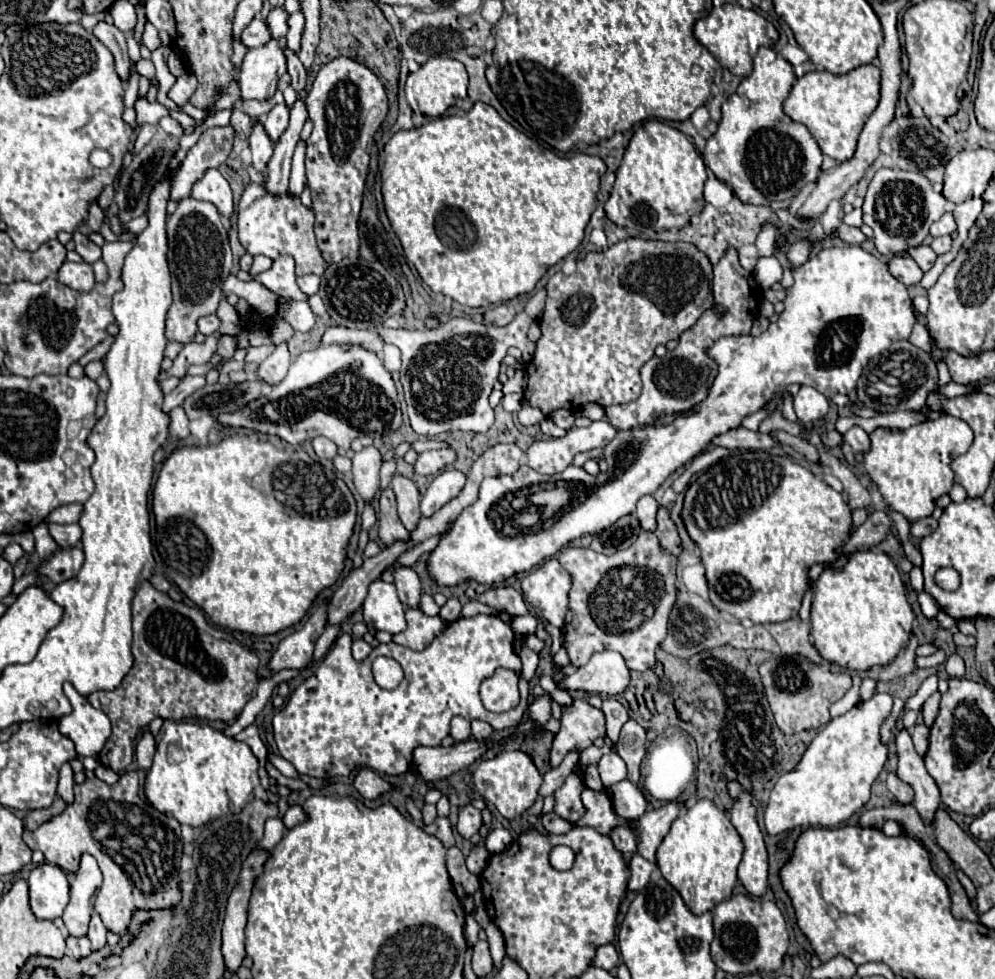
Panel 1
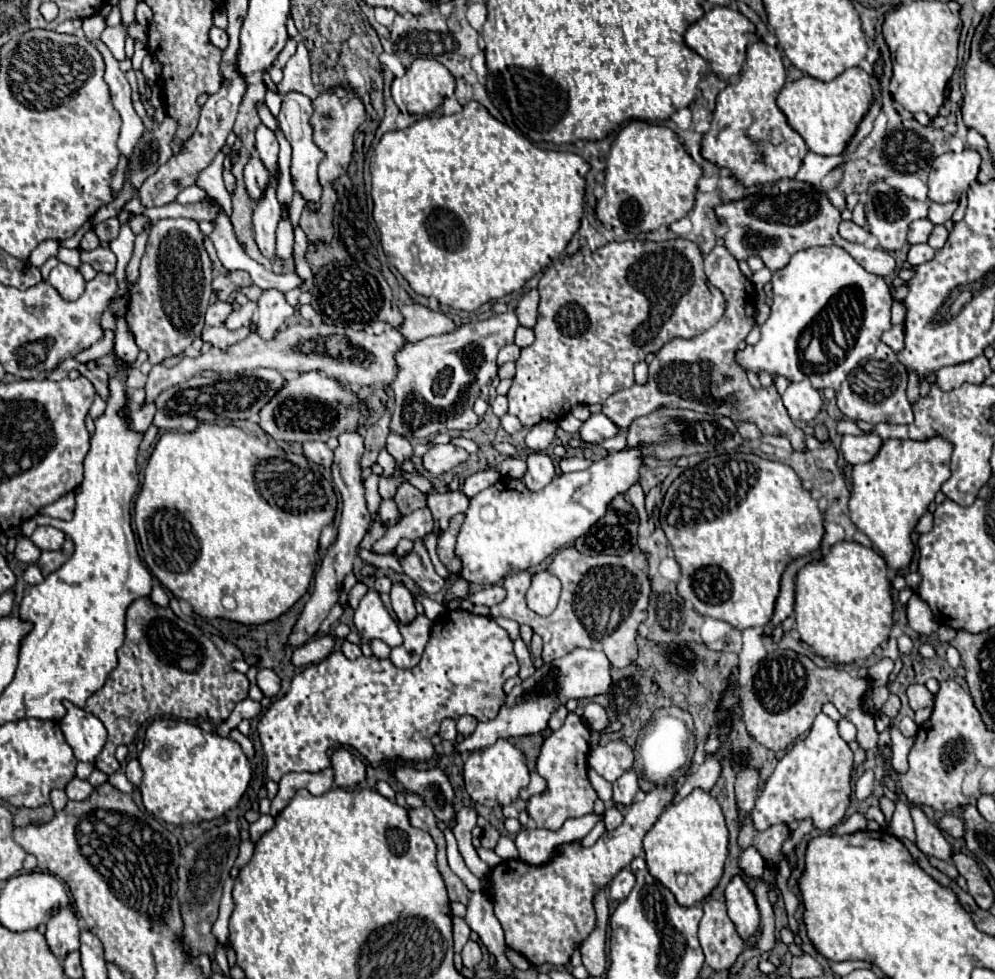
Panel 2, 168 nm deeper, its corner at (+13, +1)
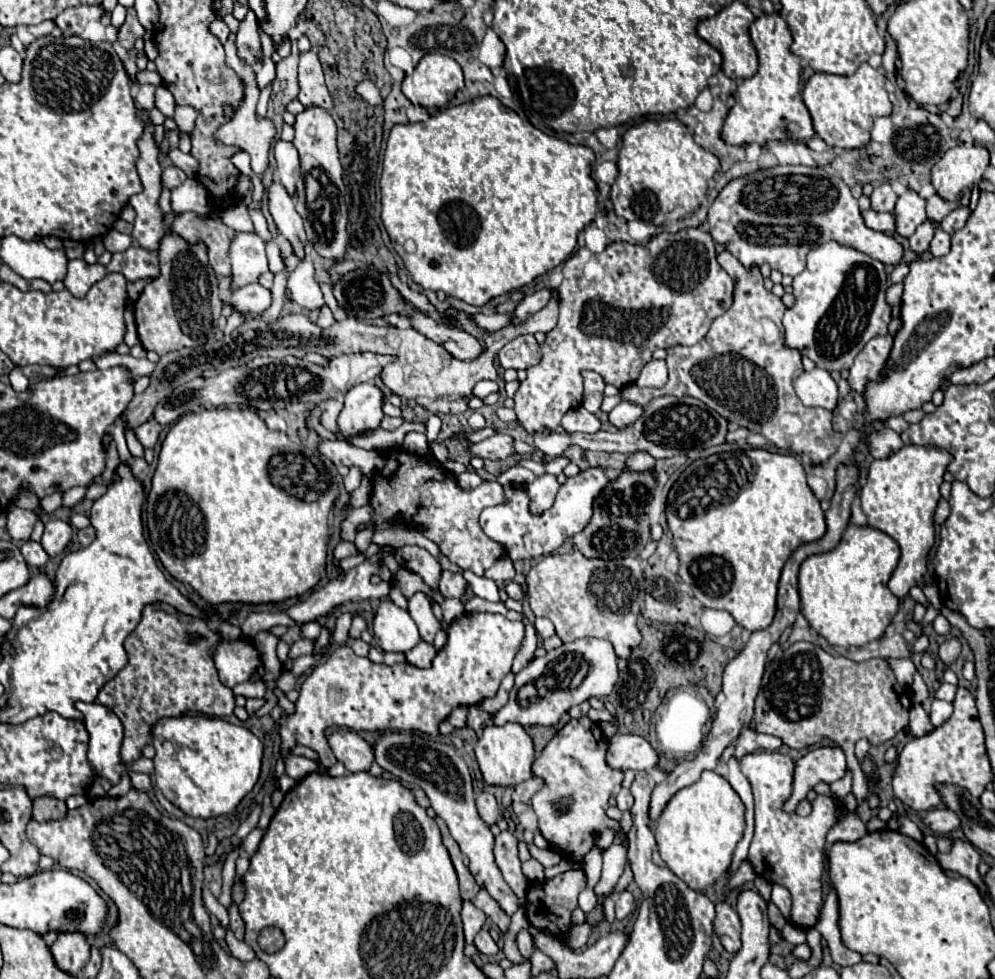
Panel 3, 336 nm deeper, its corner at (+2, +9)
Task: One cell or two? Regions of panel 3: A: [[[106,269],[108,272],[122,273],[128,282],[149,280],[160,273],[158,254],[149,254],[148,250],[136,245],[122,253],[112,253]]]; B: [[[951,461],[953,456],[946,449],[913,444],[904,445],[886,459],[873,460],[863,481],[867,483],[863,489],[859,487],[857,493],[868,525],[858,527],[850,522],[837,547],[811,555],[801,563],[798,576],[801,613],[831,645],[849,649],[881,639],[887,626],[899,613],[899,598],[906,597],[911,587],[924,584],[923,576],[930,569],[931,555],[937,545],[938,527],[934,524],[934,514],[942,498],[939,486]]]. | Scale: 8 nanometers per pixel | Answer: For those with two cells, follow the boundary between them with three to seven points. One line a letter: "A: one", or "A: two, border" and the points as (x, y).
A: one
B: two, border (867, 525), (885, 532), (899, 547), (898, 561), (887, 584), (888, 588), (898, 598)

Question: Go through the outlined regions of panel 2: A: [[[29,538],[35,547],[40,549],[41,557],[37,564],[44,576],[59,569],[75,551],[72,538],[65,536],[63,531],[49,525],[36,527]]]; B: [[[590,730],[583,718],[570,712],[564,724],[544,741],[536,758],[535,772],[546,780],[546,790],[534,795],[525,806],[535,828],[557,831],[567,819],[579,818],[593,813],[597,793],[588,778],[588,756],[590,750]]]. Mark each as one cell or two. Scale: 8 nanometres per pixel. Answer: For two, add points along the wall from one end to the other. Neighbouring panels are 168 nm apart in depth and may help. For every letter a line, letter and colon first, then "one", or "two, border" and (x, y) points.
A: two, border (66, 536), (62, 545), (57, 550), (41, 552)
B: one

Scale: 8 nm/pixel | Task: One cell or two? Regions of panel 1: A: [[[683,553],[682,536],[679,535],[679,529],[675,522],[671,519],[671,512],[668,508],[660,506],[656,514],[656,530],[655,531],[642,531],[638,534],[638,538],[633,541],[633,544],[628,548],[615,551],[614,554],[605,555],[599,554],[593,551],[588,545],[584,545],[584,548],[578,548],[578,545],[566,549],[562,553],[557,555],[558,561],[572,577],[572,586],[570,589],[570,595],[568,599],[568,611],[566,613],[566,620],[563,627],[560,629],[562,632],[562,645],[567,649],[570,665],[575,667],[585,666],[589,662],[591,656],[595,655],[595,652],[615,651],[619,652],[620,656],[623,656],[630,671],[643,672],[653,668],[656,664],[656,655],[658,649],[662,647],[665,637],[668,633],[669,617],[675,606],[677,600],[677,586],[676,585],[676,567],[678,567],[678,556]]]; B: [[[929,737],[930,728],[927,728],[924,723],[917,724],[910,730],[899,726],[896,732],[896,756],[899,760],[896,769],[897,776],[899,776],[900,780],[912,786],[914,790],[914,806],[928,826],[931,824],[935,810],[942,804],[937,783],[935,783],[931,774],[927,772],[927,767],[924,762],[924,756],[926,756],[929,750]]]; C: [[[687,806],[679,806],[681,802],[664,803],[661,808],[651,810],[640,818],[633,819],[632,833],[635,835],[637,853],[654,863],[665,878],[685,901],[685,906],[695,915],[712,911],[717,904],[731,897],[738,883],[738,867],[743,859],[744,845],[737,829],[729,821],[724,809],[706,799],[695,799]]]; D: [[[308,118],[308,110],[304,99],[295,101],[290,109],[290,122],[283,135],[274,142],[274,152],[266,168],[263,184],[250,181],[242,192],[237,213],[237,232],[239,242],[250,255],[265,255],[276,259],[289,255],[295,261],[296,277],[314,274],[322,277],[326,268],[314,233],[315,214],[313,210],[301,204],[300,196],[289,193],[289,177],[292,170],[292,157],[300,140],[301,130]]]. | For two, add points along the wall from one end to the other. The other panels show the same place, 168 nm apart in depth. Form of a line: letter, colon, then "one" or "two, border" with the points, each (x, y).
A: two, border (654, 531), (653, 533), (659, 545), (668, 554), (677, 557)
B: two, border (909, 730), (914, 749), (923, 757)
C: two, border (683, 807), (682, 811), (671, 822), (668, 832), (656, 848), (655, 863)
D: two, border (266, 181), (265, 186), (273, 193), (287, 191)

